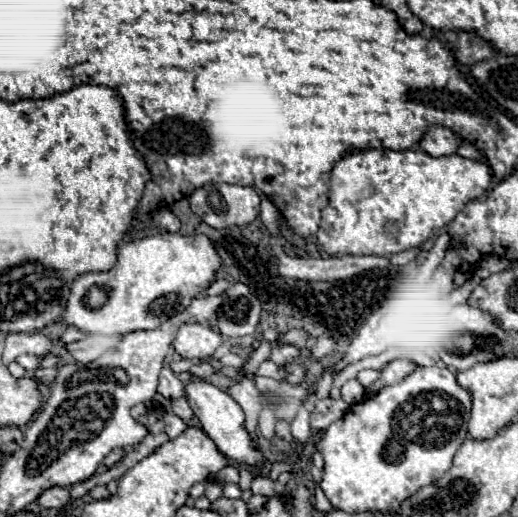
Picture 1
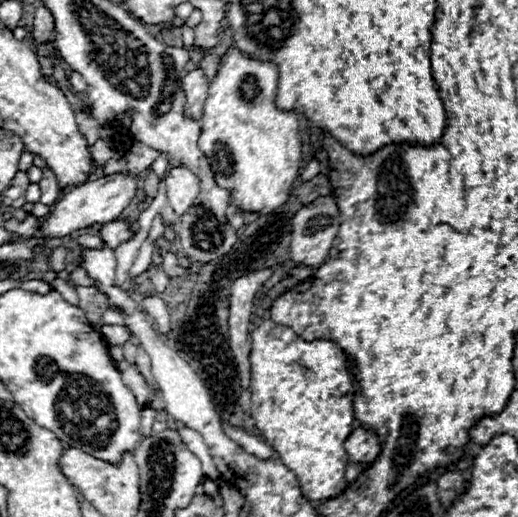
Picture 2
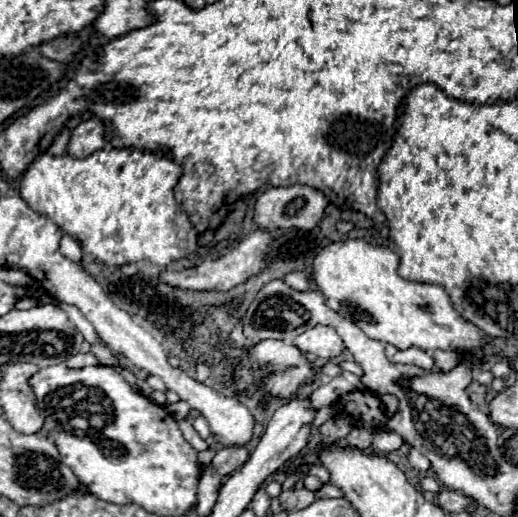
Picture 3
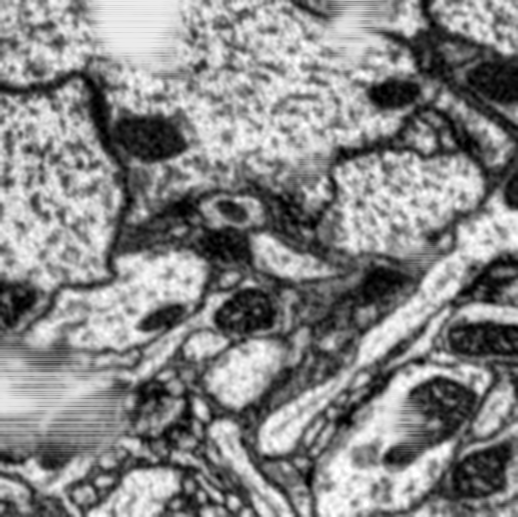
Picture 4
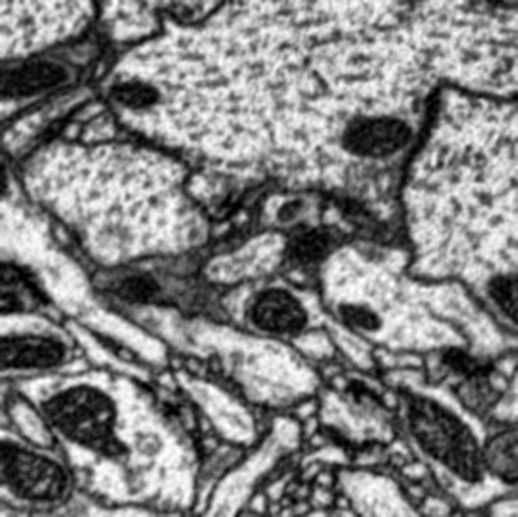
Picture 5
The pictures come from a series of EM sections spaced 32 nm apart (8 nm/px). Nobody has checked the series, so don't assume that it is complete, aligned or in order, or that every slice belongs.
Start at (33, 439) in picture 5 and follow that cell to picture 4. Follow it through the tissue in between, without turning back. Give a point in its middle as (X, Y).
(490, 420)

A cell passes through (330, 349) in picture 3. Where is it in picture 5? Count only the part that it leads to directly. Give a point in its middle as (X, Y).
(315, 346)

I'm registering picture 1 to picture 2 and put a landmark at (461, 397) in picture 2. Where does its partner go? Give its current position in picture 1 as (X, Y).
(379, 48)

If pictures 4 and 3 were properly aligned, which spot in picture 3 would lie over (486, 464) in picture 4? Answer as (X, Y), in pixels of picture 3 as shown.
(26, 460)

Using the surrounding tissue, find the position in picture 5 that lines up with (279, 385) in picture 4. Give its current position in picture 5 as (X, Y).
(240, 379)

